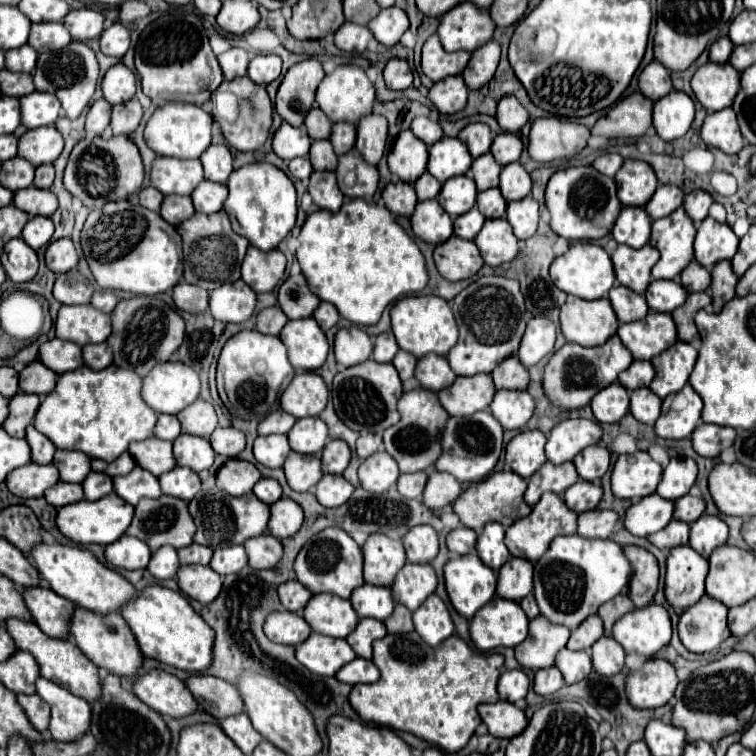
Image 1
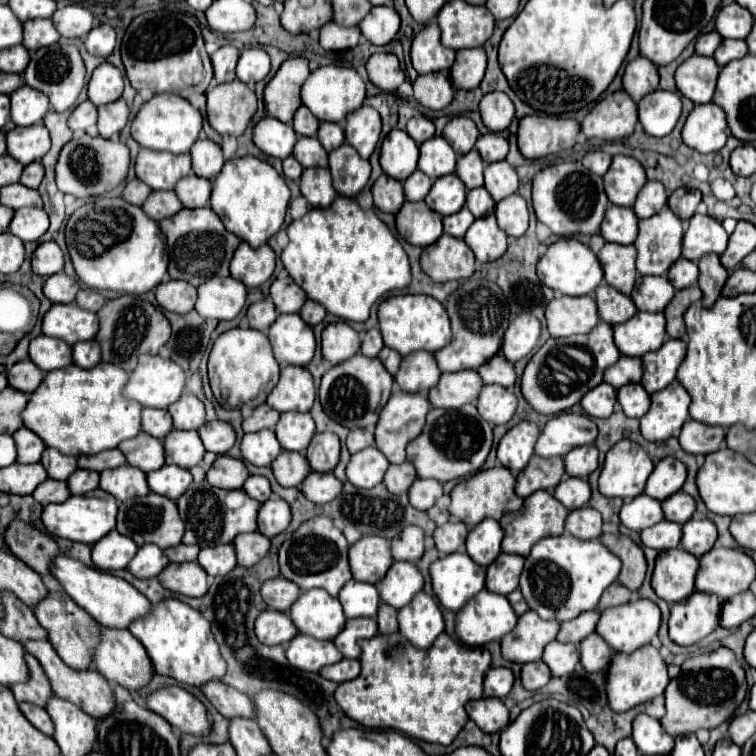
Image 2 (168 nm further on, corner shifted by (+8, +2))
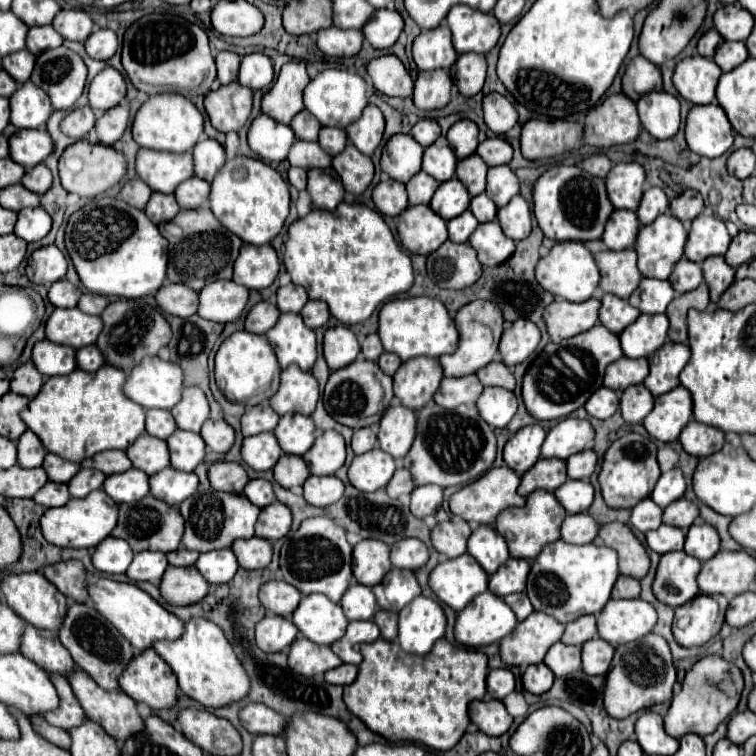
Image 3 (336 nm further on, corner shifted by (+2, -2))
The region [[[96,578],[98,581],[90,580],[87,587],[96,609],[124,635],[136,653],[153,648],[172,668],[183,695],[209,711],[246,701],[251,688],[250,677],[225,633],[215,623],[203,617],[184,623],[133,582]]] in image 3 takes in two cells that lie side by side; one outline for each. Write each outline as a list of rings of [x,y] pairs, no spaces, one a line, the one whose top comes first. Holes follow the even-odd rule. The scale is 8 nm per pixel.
[[[96,577],[98,581],[90,580],[88,593],[91,602],[103,617],[112,622],[125,639],[134,647],[135,652],[153,648],[156,642],[163,640],[180,640],[185,633],[185,623],[174,613],[157,603],[144,590],[139,589],[133,582],[119,582],[108,578]]]
[[[195,617],[188,620],[180,640],[156,642],[153,649],[172,668],[180,692],[201,704],[204,709],[212,711],[246,701],[251,688],[250,677],[225,633],[209,619]]]

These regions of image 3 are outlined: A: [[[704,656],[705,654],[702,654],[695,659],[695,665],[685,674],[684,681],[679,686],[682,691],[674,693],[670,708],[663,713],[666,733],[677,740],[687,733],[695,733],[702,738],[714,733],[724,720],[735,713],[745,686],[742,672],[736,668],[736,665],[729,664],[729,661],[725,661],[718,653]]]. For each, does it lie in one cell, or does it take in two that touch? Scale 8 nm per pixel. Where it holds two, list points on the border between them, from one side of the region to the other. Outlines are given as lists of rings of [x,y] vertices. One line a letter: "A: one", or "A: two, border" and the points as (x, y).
A: one

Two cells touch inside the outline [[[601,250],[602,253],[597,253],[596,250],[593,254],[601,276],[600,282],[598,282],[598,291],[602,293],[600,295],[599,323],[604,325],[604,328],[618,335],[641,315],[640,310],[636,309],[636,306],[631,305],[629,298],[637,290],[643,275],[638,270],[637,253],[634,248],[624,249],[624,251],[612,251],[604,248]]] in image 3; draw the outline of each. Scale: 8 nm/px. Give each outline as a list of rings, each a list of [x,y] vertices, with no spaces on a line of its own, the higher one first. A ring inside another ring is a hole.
[[[602,248],[602,253],[594,251],[594,259],[596,266],[600,270],[600,282],[598,282],[598,291],[602,294],[611,294],[620,297],[620,299],[629,300],[633,296],[633,292],[637,290],[643,278],[642,273],[637,267],[637,253],[634,248],[624,249],[624,251],[612,251]]]
[[[602,294],[600,300],[599,323],[616,335],[623,332],[641,315],[640,310],[631,305],[629,300],[620,299],[616,295]]]

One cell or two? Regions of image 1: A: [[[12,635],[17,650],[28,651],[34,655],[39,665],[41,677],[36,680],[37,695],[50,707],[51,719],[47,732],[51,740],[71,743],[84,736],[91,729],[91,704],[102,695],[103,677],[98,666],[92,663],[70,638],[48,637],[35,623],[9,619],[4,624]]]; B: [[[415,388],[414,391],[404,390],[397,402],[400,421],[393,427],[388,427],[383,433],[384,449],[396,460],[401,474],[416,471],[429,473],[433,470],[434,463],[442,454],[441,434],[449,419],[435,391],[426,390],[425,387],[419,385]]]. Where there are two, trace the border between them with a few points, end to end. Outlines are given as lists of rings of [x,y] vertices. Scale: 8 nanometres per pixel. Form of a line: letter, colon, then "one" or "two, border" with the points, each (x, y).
A: two, border (41, 677), (43, 676), (56, 682), (73, 694), (82, 696), (90, 704)
B: one

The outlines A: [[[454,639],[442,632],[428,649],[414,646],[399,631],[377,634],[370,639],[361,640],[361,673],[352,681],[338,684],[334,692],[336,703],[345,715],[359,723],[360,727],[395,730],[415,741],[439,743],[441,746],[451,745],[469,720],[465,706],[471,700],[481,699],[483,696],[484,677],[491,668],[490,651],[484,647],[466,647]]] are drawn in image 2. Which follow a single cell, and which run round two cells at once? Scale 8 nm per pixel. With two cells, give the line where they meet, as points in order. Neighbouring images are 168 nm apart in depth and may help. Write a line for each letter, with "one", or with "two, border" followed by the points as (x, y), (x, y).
A: one

